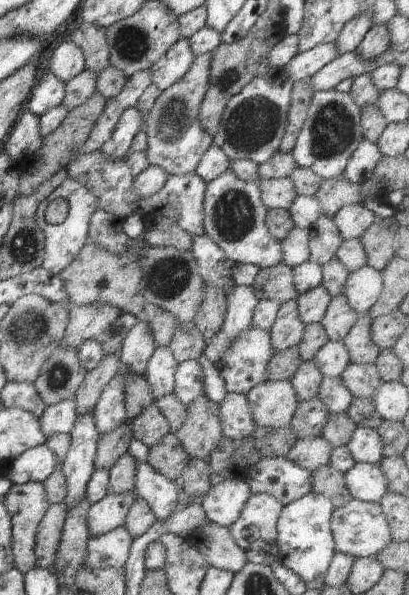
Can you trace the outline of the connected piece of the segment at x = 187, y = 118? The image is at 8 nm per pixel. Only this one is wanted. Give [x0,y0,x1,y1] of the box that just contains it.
[144,53,213,175]

